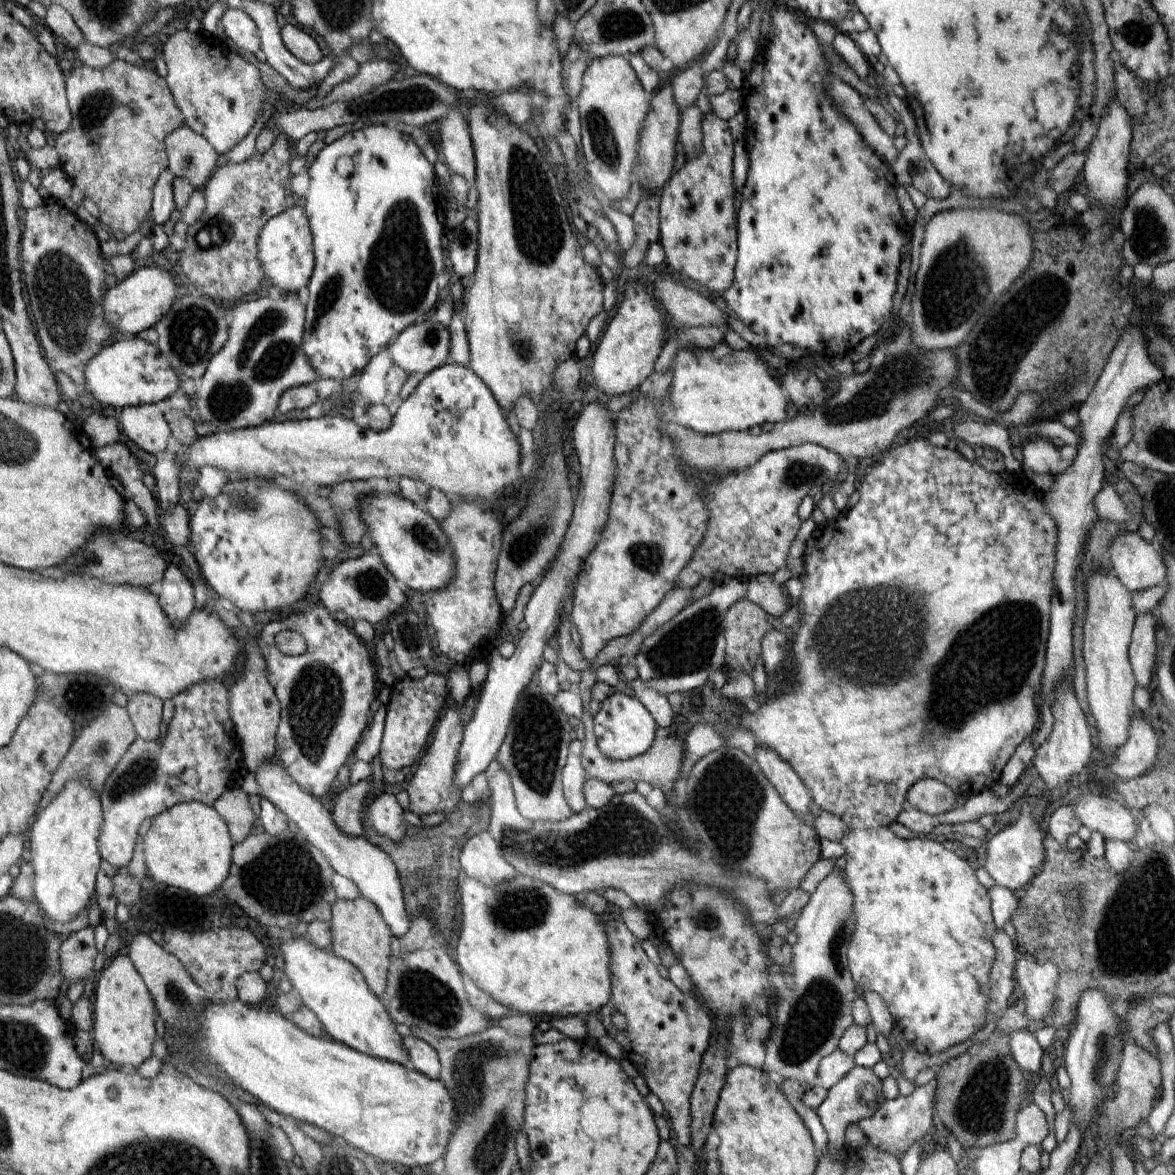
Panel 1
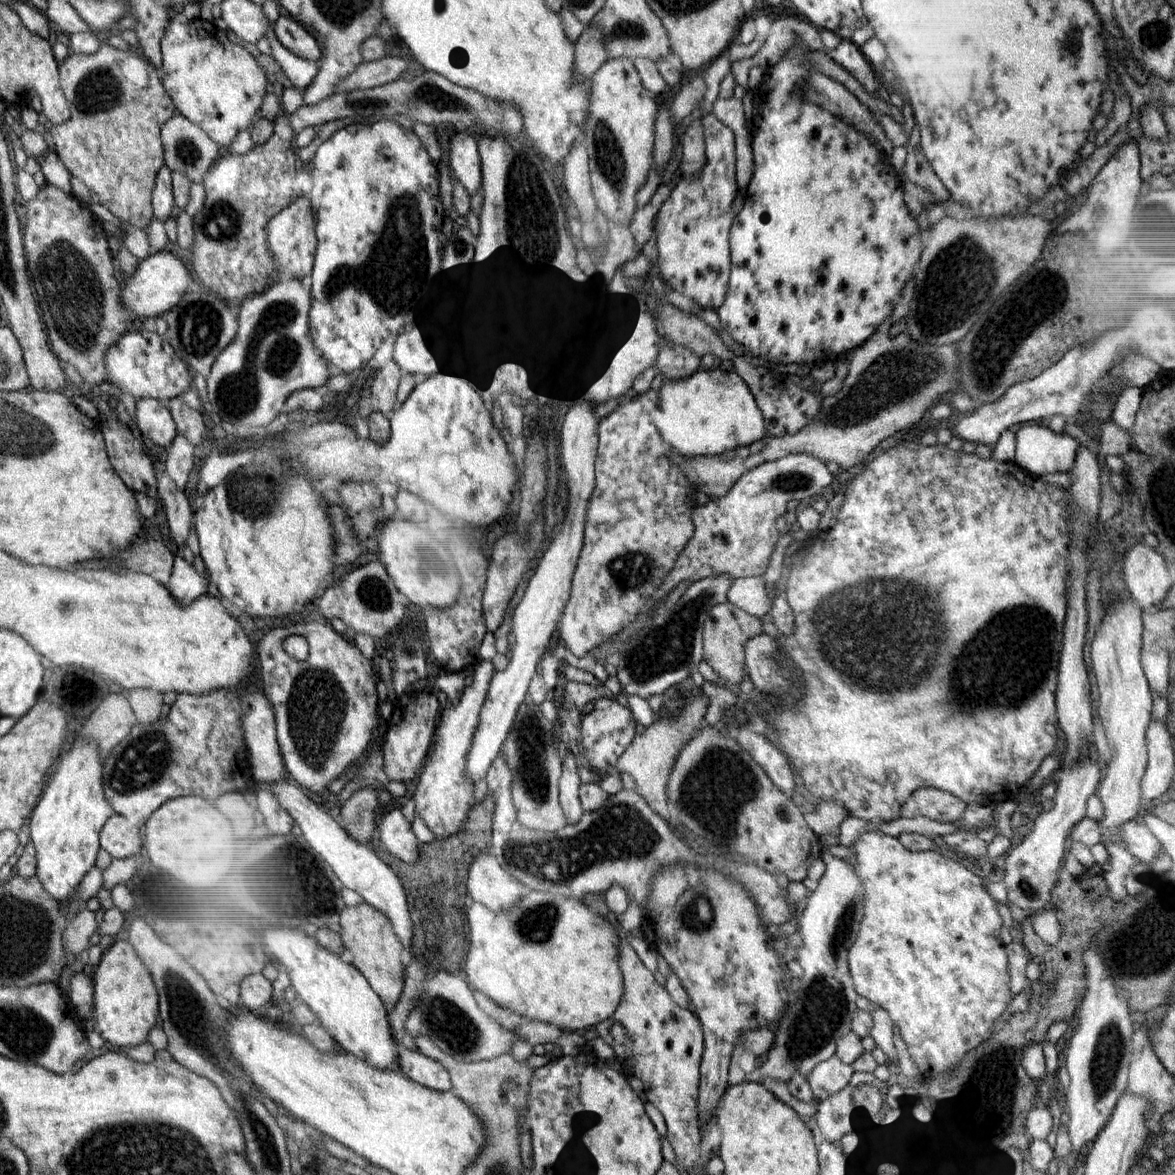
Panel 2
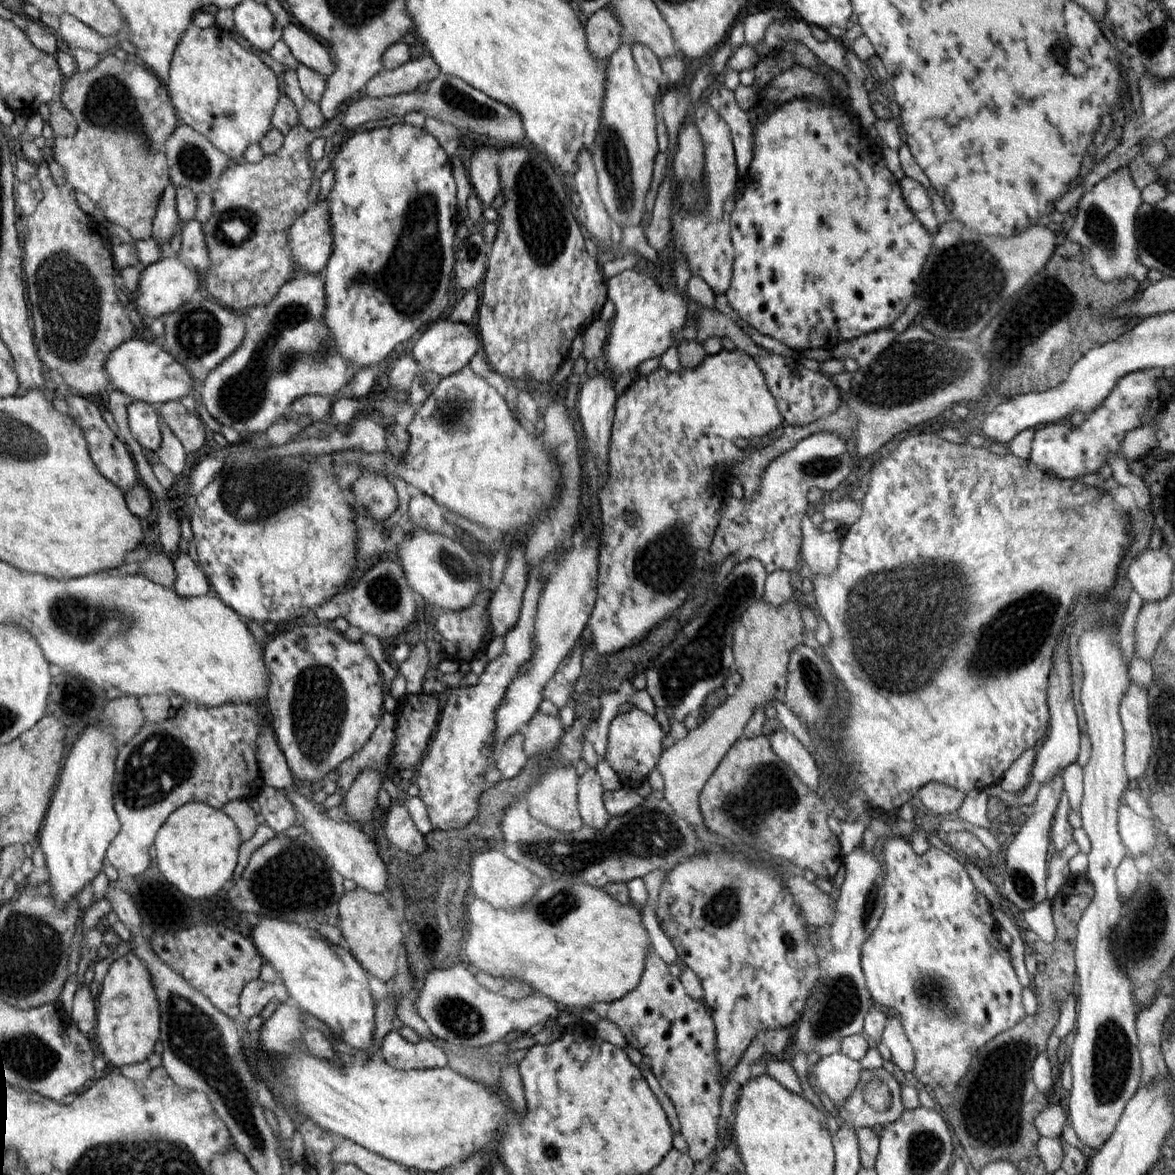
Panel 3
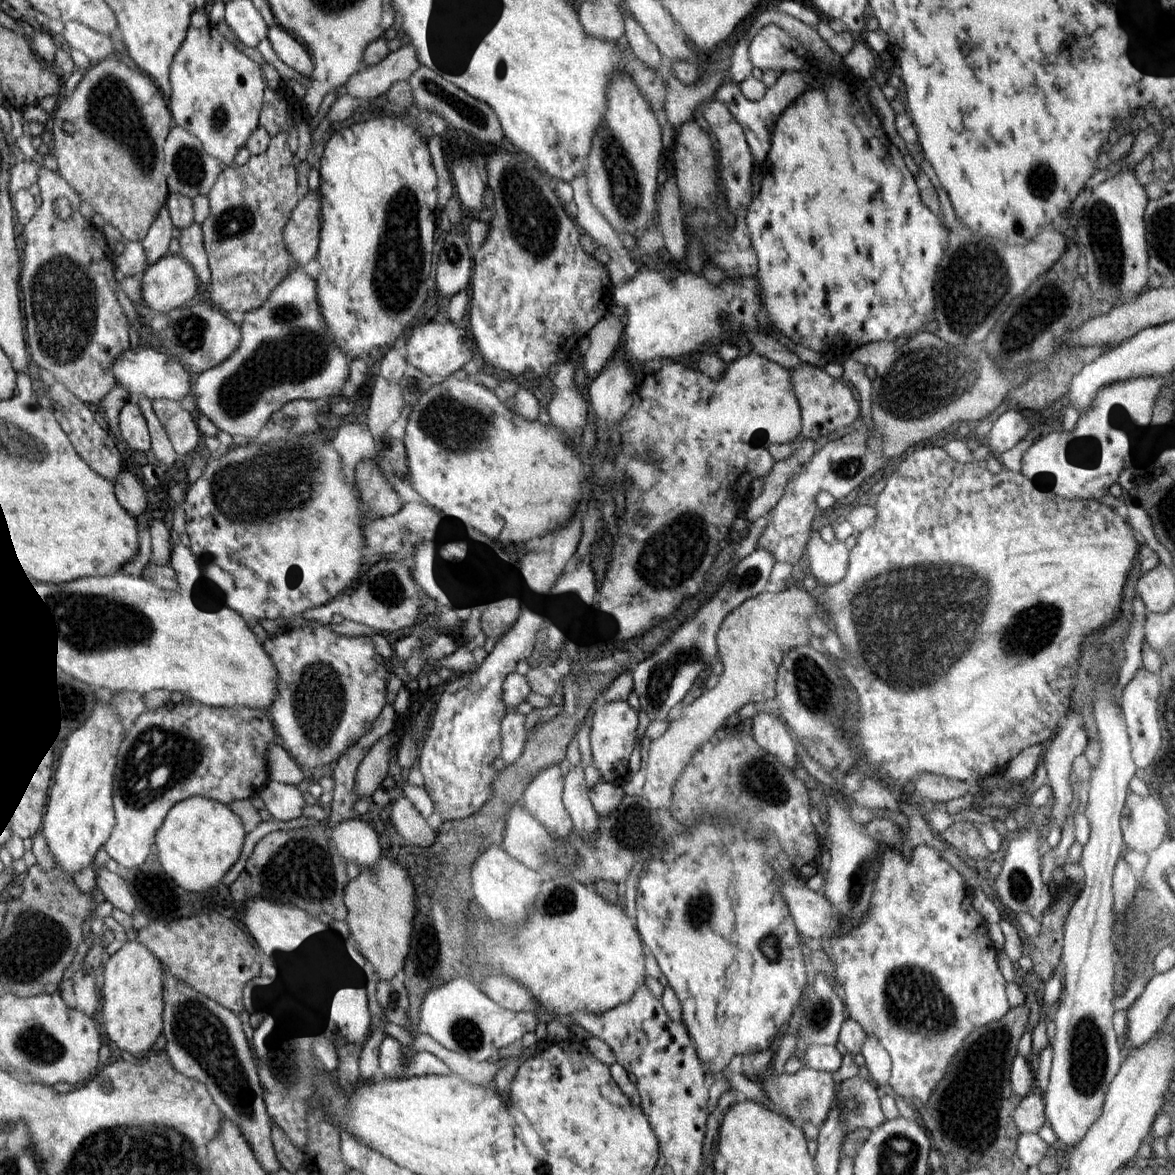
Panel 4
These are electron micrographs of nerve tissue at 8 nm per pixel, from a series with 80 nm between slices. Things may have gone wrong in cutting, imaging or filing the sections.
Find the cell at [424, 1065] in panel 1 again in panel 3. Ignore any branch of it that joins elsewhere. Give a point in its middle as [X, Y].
[407, 1057]

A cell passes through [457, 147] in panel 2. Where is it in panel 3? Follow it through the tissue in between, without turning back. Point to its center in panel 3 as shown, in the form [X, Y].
[483, 174]

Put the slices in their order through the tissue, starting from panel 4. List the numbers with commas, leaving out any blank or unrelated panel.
4, 3, 2, 1

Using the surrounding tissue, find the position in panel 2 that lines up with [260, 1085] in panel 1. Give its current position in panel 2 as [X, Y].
[264, 1084]

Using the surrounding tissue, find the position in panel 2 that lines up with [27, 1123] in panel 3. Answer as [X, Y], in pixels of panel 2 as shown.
[27, 1099]

